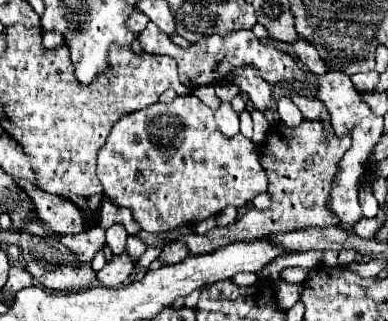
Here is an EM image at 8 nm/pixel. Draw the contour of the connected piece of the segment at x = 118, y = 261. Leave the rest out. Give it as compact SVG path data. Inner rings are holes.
M122 252L122 256L114 256L96 276L102 286L118 288L130 278L134 268L136 268L136 260L128 252Z

